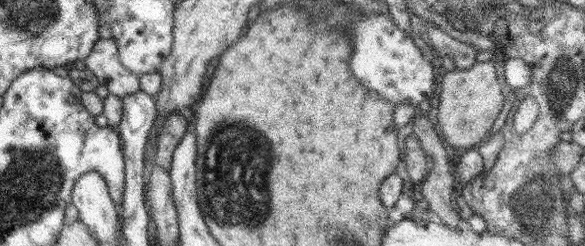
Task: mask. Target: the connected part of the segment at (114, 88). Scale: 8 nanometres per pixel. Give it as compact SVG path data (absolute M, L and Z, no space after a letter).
M100 37L95 42L91 53L83 60L99 80L99 85L105 86L109 90L109 94L123 99L125 95L140 91L139 75L128 71L120 62L114 38L103 39Z

